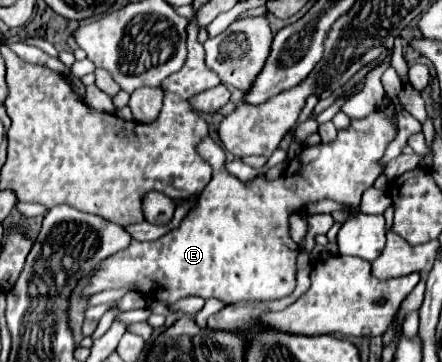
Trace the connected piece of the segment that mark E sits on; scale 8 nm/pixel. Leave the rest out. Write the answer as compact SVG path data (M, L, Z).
M375 110L365 118L359 120L353 118L347 128L337 130L337 138L333 142L305 146L303 154L299 158L293 158L289 168L279 178L267 180L265 174L257 174L249 182L241 182L239 178L223 170L225 152L217 142L213 142L207 136L197 146L197 150L213 166L213 178L201 192L197 206L181 220L181 224L175 230L167 232L165 236L151 242L133 240L123 252L117 252L115 256L103 260L103 264L99 264L99 268L91 276L89 284L83 288L81 296L91 298L93 294L111 288L133 288L135 292L141 292L151 300L161 300L169 306L187 296L199 296L203 300L217 298L225 304L235 304L241 300L277 300L289 296L295 290L295 274L297 274L295 262L299 254L299 246L289 234L291 214L299 212L305 204L325 198L343 204L343 210L347 214L355 212L359 208L365 188L371 188L375 180L383 174L385 166L381 164L381 158L385 154L387 144L395 136L397 136L395 118L387 116L381 110Z

